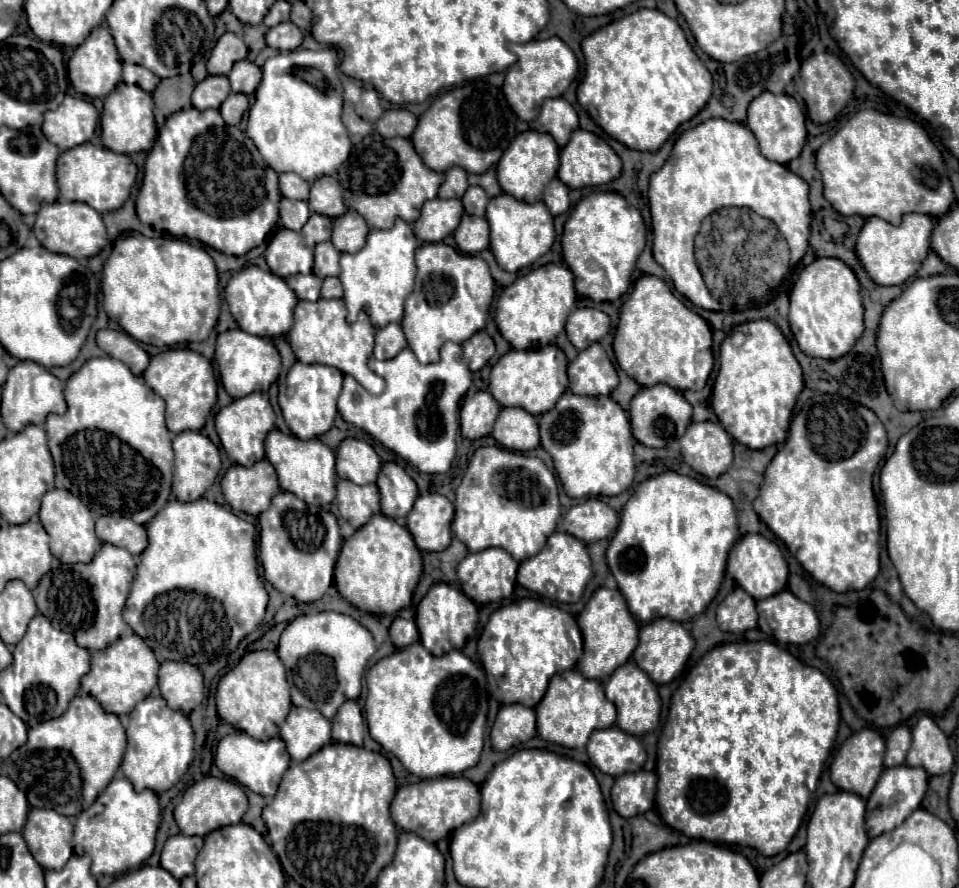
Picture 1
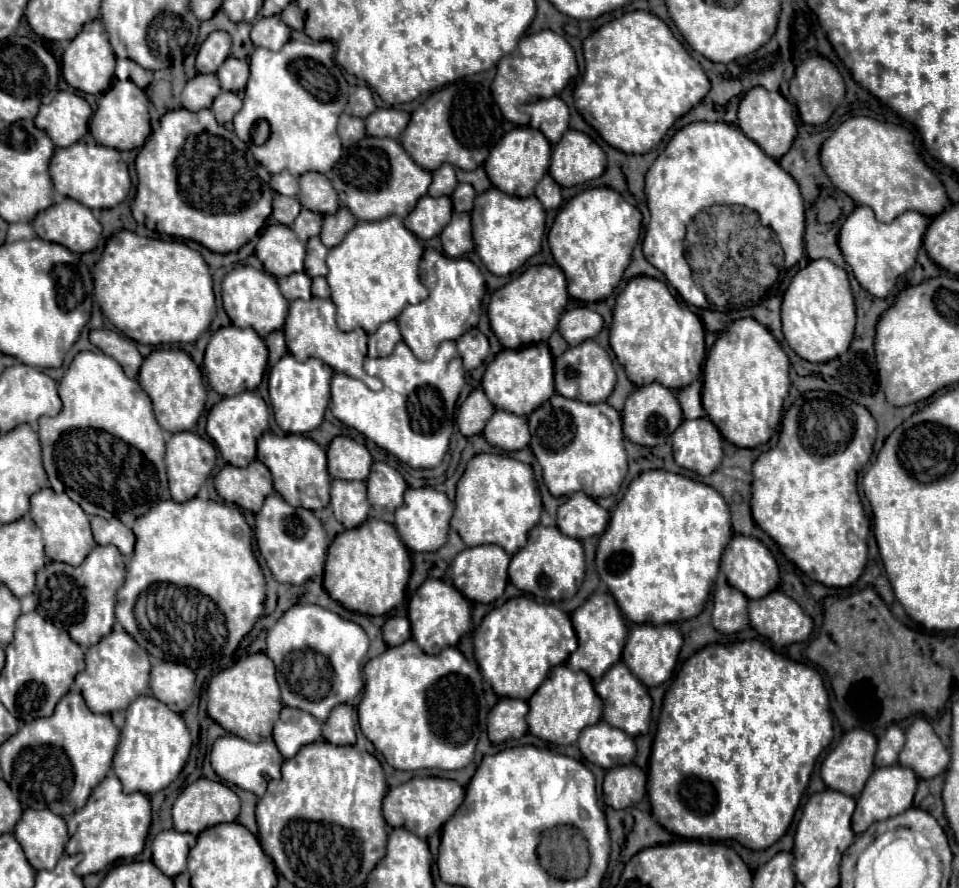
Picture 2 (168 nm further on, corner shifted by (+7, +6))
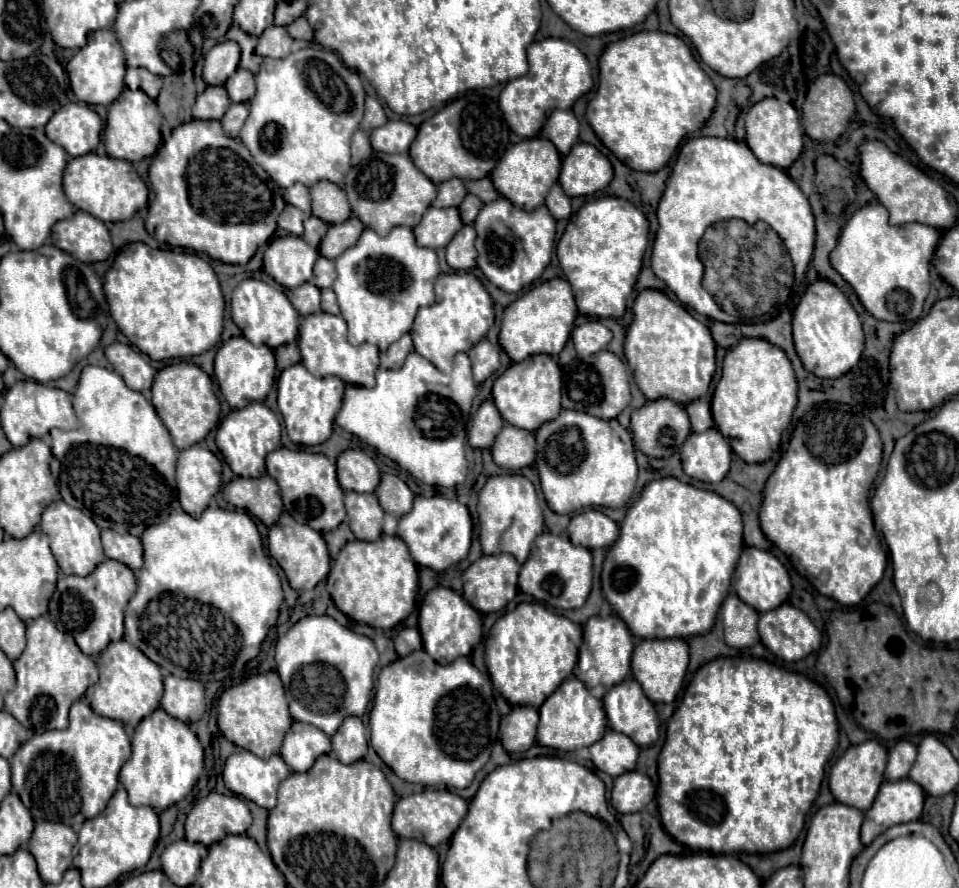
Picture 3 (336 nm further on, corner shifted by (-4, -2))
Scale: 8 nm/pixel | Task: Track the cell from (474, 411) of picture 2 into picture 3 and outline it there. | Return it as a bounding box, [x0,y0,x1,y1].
[468,401,504,449]

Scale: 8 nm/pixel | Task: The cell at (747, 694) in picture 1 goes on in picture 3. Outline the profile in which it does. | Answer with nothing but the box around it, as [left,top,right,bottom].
[658,657,838,855]

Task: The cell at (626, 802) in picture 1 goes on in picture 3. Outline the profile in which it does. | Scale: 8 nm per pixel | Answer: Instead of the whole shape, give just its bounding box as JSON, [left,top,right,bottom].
[612,771,656,813]

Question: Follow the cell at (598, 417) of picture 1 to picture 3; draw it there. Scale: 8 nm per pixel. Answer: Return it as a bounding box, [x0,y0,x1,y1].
[536,409,638,515]

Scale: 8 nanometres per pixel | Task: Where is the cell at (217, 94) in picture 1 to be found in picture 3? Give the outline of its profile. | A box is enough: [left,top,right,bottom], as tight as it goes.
[192,85,230,119]

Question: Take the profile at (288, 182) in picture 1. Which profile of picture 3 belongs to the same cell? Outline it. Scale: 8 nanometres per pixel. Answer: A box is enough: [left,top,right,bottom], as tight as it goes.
[282,183,310,215]

